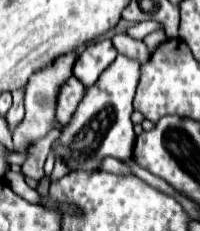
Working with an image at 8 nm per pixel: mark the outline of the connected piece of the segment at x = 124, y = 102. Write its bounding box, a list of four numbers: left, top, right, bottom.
[60,54,140,170]

